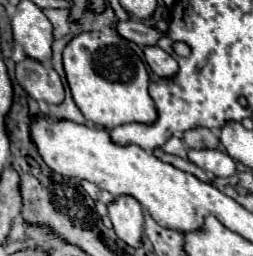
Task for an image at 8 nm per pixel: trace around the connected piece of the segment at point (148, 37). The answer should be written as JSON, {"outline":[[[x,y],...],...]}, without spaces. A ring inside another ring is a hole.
{"outline":[[[140,20],[116,22],[116,32],[118,32],[122,38],[126,38],[126,40],[138,44],[138,46],[156,44],[156,40],[162,36],[162,32],[158,32],[158,30],[154,30],[154,28],[146,26],[146,24],[142,24]]]}

